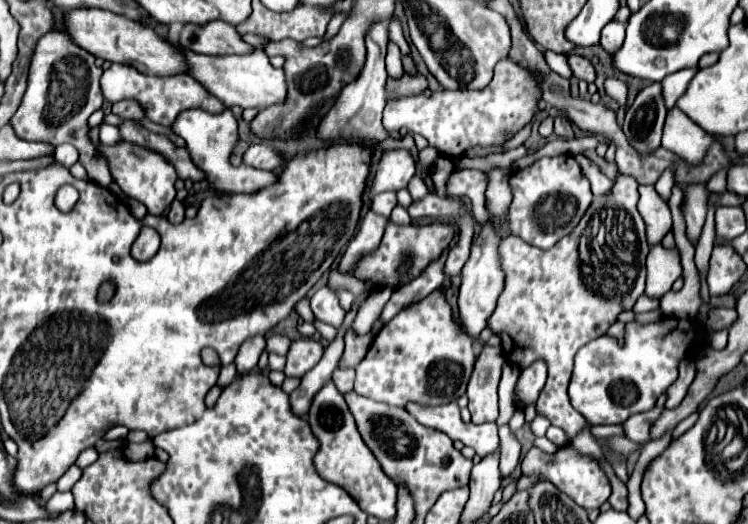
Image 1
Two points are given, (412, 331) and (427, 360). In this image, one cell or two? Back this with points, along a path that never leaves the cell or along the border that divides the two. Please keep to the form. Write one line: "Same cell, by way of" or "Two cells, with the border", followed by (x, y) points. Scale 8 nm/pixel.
Same cell, by way of (418, 346)

